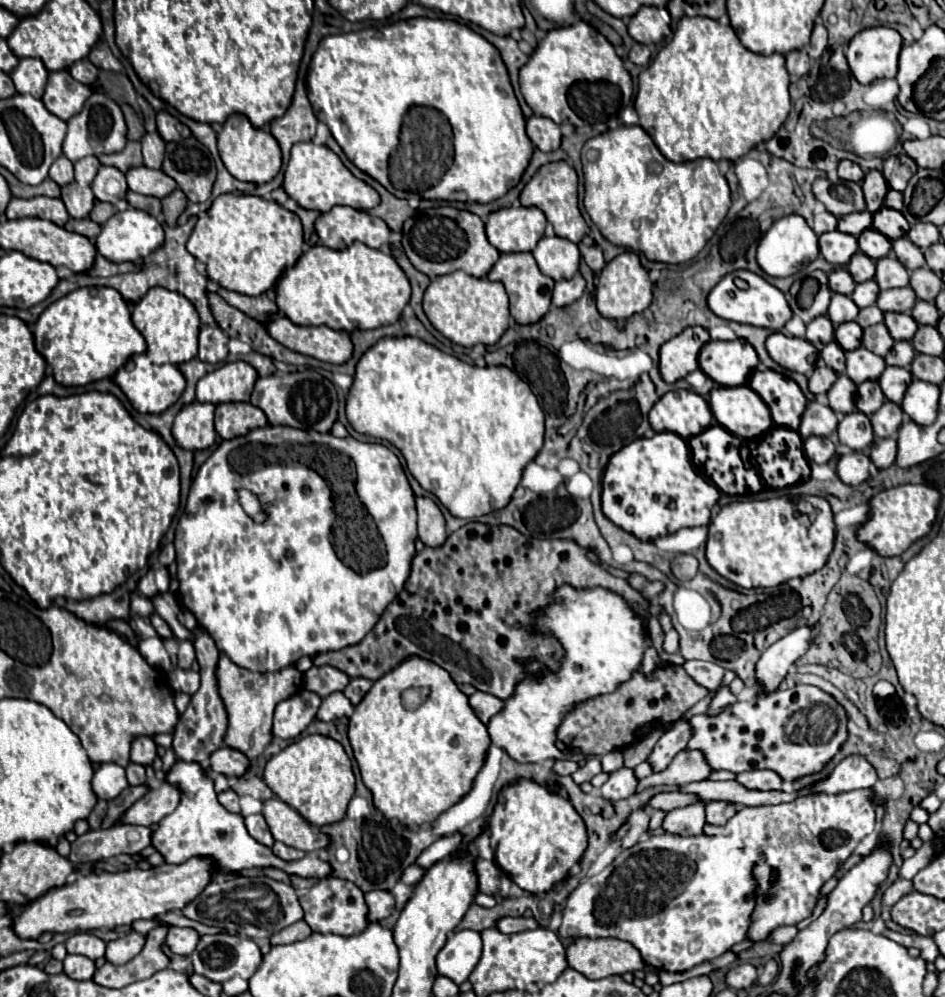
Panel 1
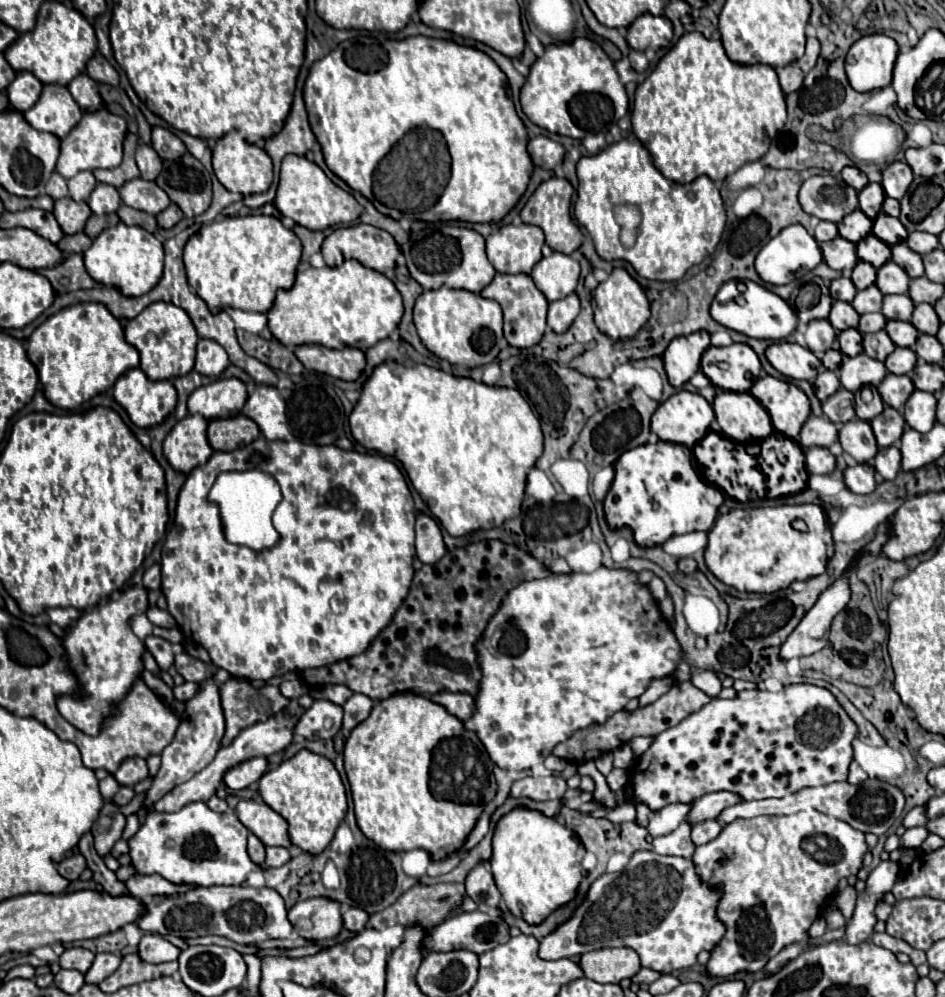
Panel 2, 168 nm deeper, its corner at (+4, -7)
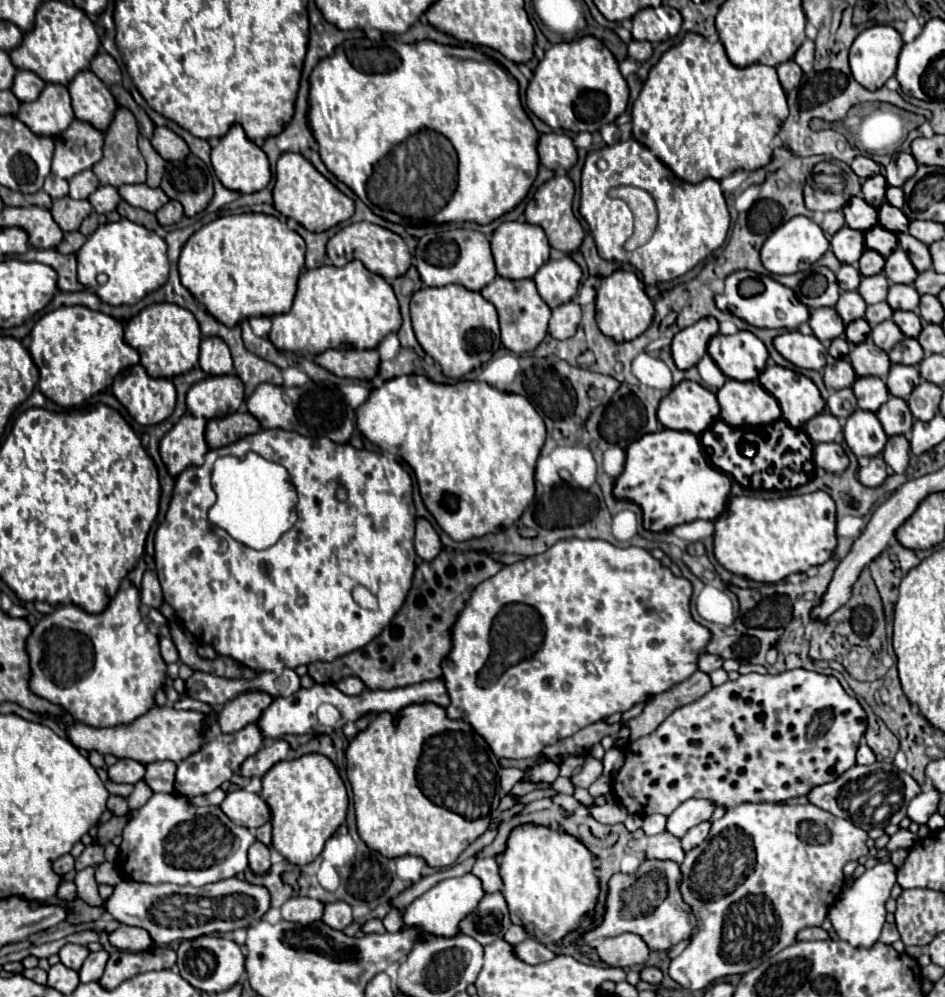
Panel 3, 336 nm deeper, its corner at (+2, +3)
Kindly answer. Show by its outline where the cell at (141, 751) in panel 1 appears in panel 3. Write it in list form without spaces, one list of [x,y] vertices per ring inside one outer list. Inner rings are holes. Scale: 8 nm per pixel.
[[[119,760],[107,770],[107,776],[117,784],[137,784],[145,776],[145,766],[135,760]]]

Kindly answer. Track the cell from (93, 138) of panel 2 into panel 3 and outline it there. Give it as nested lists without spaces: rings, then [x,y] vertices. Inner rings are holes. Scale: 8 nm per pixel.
[[[73,120],[63,134],[53,138],[53,142],[55,154],[51,174],[55,174],[55,178],[69,180],[103,158],[103,132],[81,120]]]

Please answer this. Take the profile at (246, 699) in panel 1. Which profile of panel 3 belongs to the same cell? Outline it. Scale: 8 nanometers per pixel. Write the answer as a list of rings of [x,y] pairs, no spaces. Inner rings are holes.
[[[247,692],[235,700],[229,700],[219,712],[219,724],[225,734],[233,734],[243,730],[243,726],[257,722],[263,710],[273,702],[269,694],[263,692]]]

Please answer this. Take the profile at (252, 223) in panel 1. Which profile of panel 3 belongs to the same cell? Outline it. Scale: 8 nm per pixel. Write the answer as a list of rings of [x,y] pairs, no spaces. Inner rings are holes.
[[[223,216],[197,230],[179,256],[181,284],[207,312],[225,326],[237,326],[251,316],[275,316],[291,308],[297,278],[305,264],[303,238],[275,216]]]

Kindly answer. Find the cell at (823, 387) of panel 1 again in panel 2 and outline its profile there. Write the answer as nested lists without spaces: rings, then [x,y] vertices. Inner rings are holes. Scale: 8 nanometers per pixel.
[[[825,370],[825,372],[819,374],[817,380],[813,382],[813,392],[815,392],[815,396],[823,402],[823,400],[827,400],[833,392],[837,392],[839,386],[841,386],[841,382],[839,382],[837,374],[831,372],[831,370]]]

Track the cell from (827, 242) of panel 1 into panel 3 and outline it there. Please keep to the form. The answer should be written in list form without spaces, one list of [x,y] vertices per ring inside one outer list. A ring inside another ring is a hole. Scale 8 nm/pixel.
[[[843,226],[835,236],[831,236],[831,250],[843,264],[857,262],[861,258],[861,254],[865,252],[863,232]]]

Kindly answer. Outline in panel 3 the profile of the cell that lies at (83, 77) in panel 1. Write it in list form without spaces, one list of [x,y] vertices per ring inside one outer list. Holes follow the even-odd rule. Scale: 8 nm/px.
[[[91,70],[79,72],[67,88],[75,118],[105,132],[115,116],[115,110],[119,108],[109,88]]]

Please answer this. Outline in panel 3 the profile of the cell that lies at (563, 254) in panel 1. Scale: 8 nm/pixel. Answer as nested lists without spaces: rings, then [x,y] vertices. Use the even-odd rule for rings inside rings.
[[[563,256],[561,260],[549,260],[545,266],[541,266],[533,280],[543,302],[549,308],[555,308],[573,300],[581,276],[581,268],[569,256]]]

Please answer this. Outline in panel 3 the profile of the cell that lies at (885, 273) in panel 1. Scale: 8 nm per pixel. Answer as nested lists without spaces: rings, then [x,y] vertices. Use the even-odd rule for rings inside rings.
[[[895,248],[891,256],[885,258],[885,276],[895,284],[913,284],[917,278],[917,270],[911,264],[909,256],[903,252],[903,248]]]

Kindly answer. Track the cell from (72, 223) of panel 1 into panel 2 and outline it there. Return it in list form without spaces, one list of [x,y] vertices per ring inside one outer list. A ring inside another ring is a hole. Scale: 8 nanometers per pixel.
[[[79,232],[79,234],[73,234],[73,236],[63,236],[57,246],[65,254],[69,254],[69,252],[85,252],[89,248],[89,244],[91,244],[91,238],[85,232]]]

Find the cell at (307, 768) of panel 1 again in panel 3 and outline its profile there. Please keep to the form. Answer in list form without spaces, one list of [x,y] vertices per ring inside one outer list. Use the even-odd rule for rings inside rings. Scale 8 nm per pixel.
[[[307,754],[297,760],[275,764],[263,776],[261,798],[271,810],[271,846],[295,866],[305,866],[321,854],[325,842],[345,822],[349,806],[347,790],[339,772],[333,762],[321,754]]]

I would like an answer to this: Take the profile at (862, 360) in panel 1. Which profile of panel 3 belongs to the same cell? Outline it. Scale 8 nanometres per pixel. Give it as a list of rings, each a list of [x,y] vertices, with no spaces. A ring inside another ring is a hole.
[[[867,338],[861,344],[851,344],[849,360],[857,372],[857,376],[877,376],[877,378],[887,378],[891,370],[891,360],[885,350],[879,350],[871,338]]]

